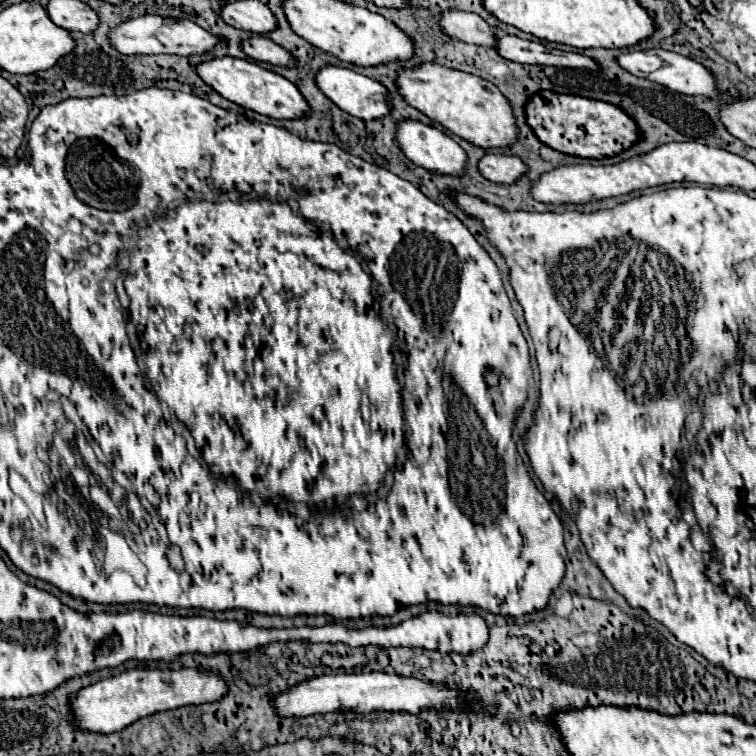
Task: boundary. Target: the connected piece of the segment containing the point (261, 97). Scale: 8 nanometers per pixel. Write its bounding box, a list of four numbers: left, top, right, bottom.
[195,56,309,118]

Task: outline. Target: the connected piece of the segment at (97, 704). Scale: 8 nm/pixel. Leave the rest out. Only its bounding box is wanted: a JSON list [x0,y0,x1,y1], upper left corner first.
[71,668,227,734]

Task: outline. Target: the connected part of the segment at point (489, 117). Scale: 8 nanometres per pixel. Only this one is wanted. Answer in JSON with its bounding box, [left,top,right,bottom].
[395,62,519,148]

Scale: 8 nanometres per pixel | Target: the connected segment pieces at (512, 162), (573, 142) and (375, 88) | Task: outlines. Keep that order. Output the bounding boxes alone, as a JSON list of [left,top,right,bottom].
[[479,154,527,184],[525,90,639,158],[315,66,389,120]]

